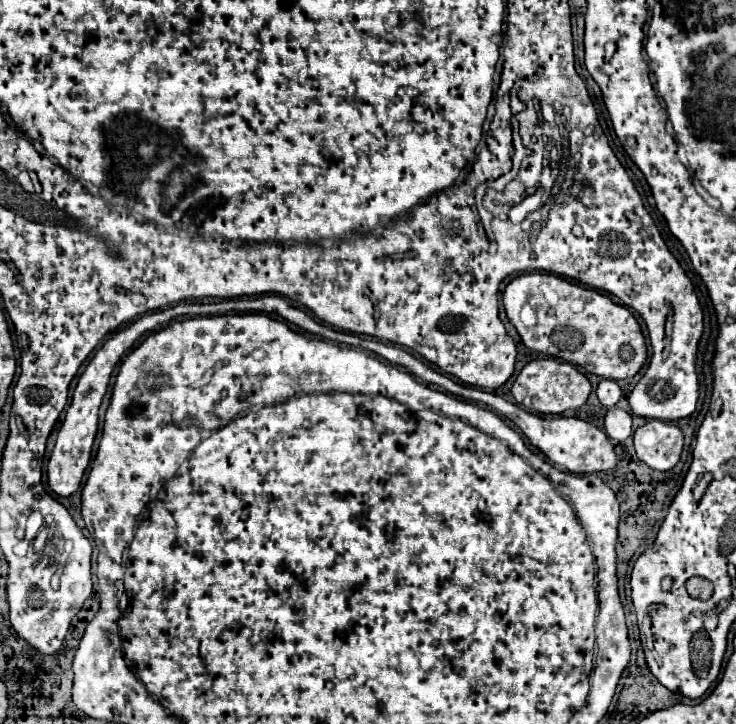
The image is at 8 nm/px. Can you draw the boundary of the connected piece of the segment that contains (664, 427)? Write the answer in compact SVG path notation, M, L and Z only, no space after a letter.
M650 421L634 431L634 449L638 459L656 471L672 469L680 459L682 445L682 431L664 421Z

